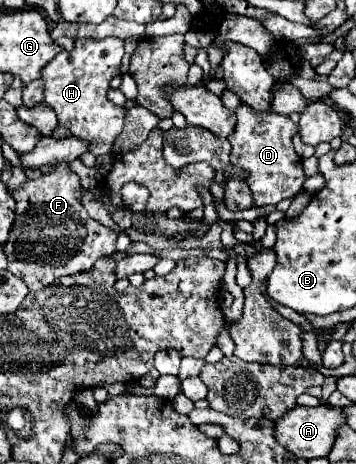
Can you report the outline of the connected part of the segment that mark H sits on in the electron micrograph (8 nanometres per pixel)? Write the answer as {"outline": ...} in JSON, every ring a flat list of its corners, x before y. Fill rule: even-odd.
{"outline":[[102,38,102,40,76,40,76,48,72,52,62,50,52,62,44,66,42,80,44,80,44,102,52,106,58,116,58,126,68,128,72,136,88,142,88,152,94,156,102,156,104,152,112,152,116,136,120,136,124,126,124,116,128,112,126,106,116,106,108,100,110,80,120,74,120,62,124,56,124,42,120,38]]}

